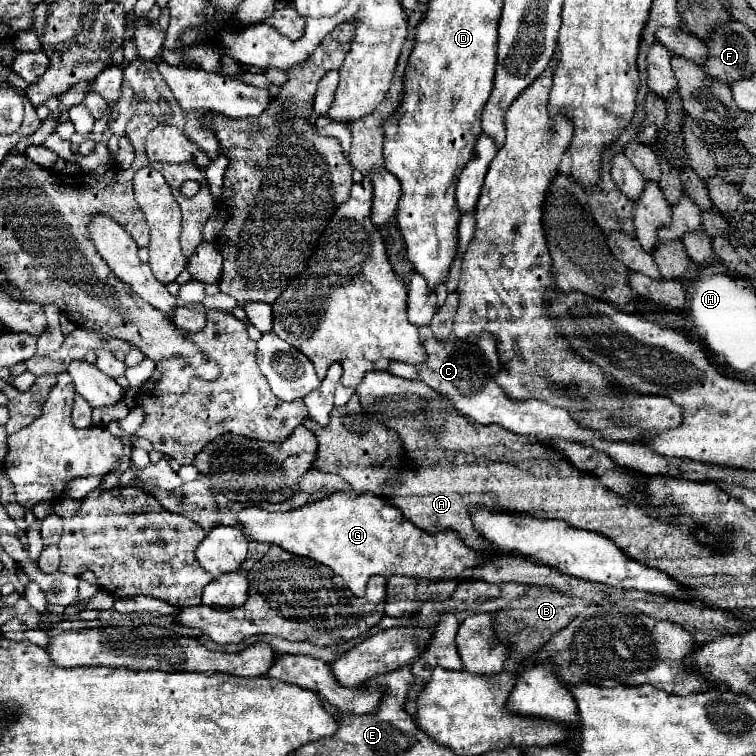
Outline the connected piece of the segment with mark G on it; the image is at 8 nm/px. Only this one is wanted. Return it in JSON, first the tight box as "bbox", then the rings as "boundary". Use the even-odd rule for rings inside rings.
{"bbox":[236,491,478,597],"boundary":[[[338,491],[290,511],[268,511],[260,505],[248,505],[236,511],[236,517],[244,525],[244,533],[254,541],[278,545],[284,551],[328,565],[356,597],[364,595],[370,575],[408,575],[446,581],[458,579],[464,569],[478,563],[476,551],[466,547],[456,531],[428,533],[404,519],[398,507],[384,503],[374,493],[356,495]]]}

